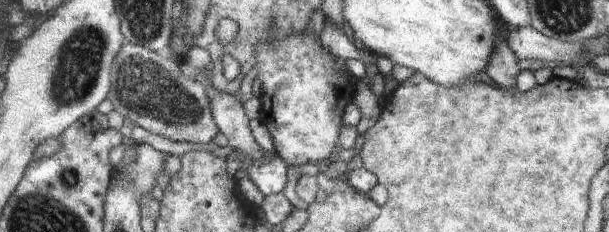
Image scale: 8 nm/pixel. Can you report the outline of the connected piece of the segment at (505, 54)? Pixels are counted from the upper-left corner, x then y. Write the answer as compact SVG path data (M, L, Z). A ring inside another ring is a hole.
M503 22L503 37L497 44L496 52L490 60L486 74L496 82L498 87L509 89L515 86L516 75L521 71L518 68L518 59L507 43L507 27Z

